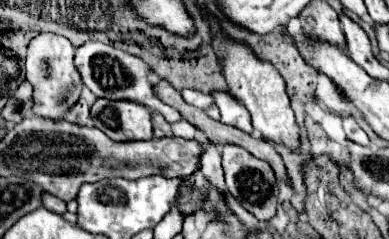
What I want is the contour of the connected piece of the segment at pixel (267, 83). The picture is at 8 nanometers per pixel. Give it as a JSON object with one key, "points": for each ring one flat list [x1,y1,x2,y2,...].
{"points":[[216,23,212,25,212,35,214,35,214,49,216,49,216,55,220,57,222,73,230,87,230,93,252,115,254,131,258,131,266,139,272,139,278,145,298,149,300,147,298,125,294,121,294,111,290,107,290,99,286,95,286,83,284,83,282,75,276,69,272,69,272,65,268,65,268,61,256,61,256,57,252,57,252,53,248,53,248,45,230,41,218,29]]}

